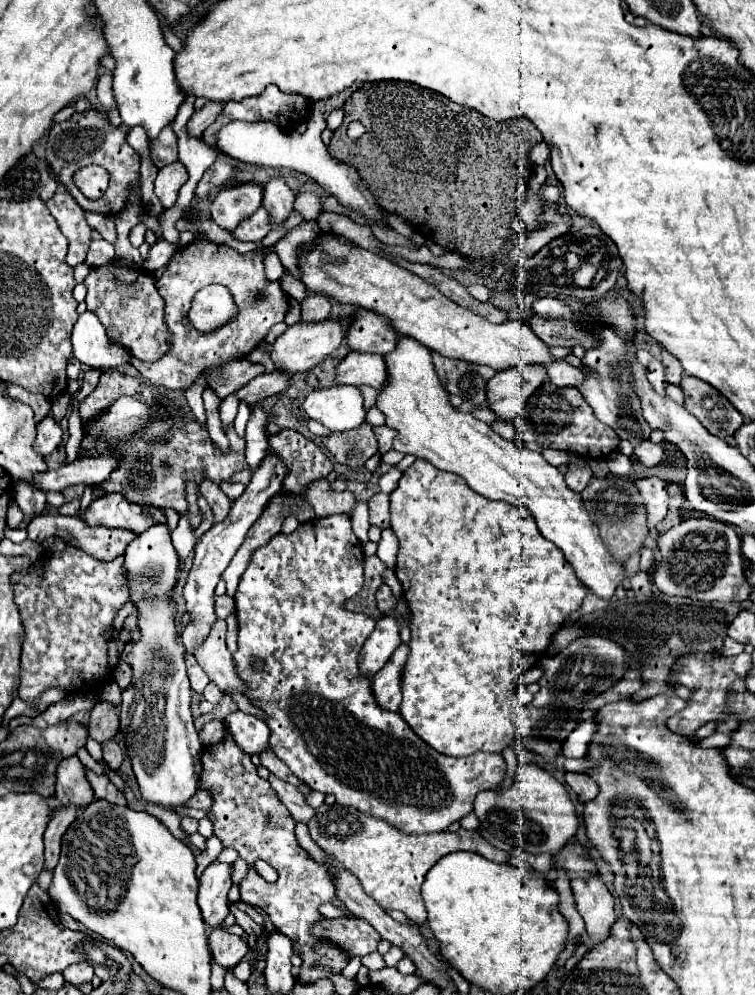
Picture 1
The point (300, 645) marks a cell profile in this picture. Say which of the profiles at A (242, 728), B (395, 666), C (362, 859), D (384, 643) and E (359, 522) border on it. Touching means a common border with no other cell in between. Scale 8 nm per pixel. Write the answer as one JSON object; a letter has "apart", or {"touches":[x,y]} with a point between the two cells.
{"A":{"touches":[269,733]},"B":{"touches":[376,699]},"C":{"touches":[388,822]},"D":{"touches":[360,651]},"E":{"touches":[354,532]}}

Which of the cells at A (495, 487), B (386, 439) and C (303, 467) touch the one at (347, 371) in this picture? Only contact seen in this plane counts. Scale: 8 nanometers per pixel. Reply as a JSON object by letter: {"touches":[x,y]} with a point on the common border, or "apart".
{"A":{"touches":[385,372]},"B":"apart","C":"apart"}

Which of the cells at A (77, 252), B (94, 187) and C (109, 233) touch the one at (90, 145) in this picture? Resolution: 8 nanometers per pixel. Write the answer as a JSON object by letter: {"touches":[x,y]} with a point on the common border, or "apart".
{"A":{"touches":[73,197]},"B":{"touches":[78,187]},"C":{"touches":[99,213]}}

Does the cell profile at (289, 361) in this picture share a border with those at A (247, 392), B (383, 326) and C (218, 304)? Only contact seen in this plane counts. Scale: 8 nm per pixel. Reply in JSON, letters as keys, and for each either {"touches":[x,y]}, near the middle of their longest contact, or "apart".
{"A":{"touches":[283,372]},"B":{"touches":[345,328]},"C":"apart"}

